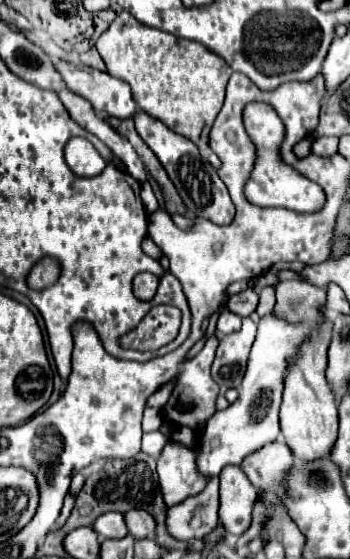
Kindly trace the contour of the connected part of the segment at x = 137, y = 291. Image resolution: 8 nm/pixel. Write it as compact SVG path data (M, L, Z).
M136 275L132 283L134 295L140 300L150 301L156 293L158 282L159 277L155 275Z

